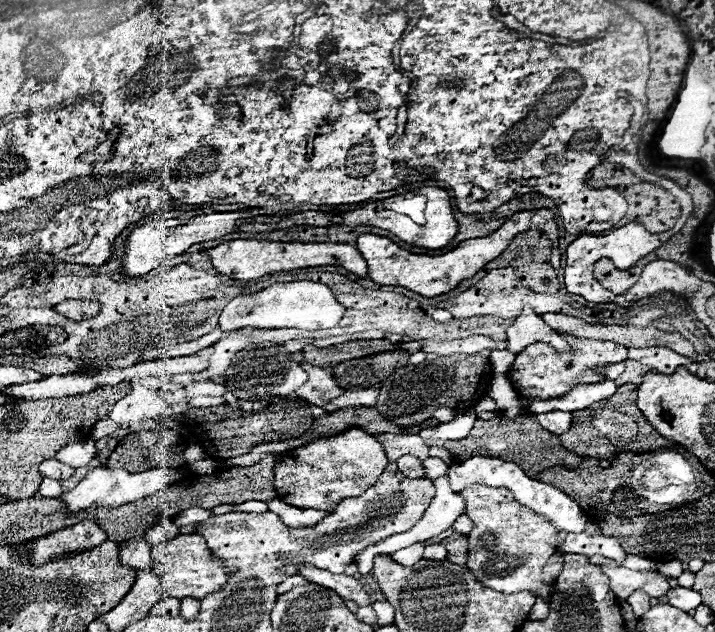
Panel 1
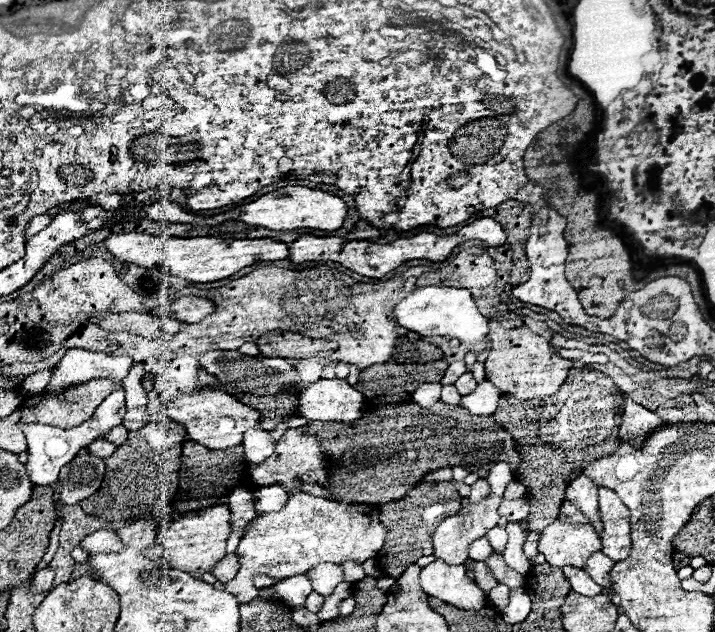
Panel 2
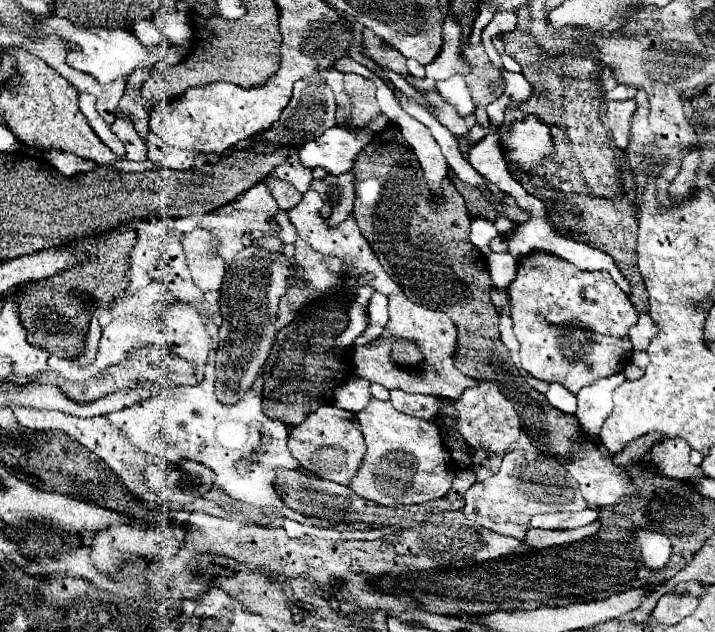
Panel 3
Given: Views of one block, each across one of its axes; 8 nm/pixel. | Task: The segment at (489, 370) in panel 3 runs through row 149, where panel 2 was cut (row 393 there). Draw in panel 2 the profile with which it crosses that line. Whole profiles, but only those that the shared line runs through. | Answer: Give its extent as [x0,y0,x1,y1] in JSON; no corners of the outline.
[356,360,446,404]

